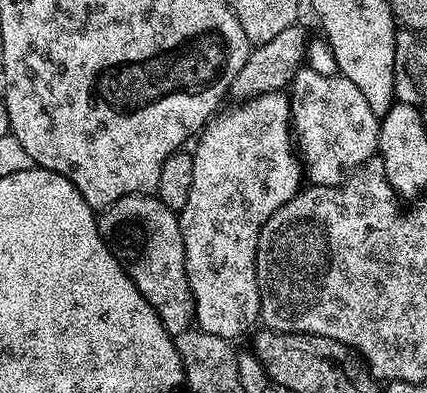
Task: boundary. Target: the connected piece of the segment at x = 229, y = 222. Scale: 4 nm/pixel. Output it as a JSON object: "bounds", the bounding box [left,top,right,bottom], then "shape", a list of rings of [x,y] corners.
{"bounds":[178,91,304,342],"shape":[[[281,91],[266,92],[263,96],[235,103],[235,108],[227,107],[210,117],[192,148],[192,191],[178,216],[178,225],[184,242],[188,282],[194,295],[194,319],[197,327],[208,334],[216,334],[231,342],[237,341],[237,336],[246,331],[249,333],[262,315],[256,266],[246,272],[246,266],[242,264],[242,220],[248,220],[250,226],[259,224],[262,228],[264,222],[268,222],[268,218],[289,202],[304,184],[304,169],[292,135],[290,101],[289,95]]]}

